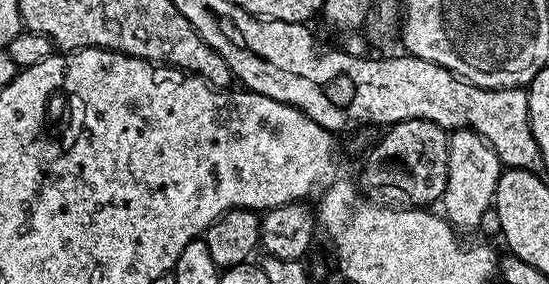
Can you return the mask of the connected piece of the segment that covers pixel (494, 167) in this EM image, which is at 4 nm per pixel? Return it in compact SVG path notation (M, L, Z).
M469 129L450 131L447 151L449 152L448 176L441 199L442 217L446 218L456 231L478 231L481 216L486 209L493 206L495 200L495 188L501 173L499 157L484 138Z

